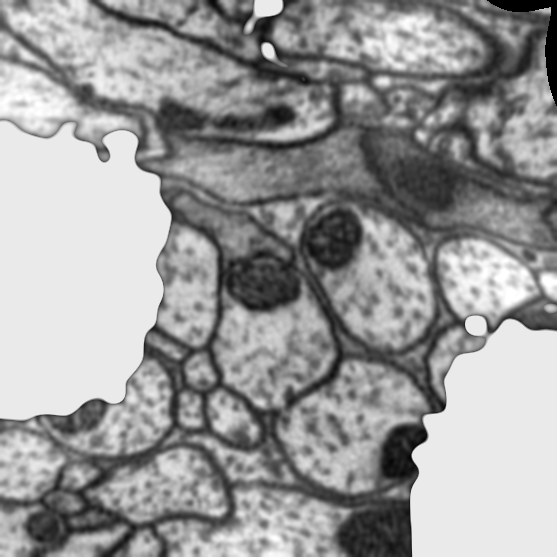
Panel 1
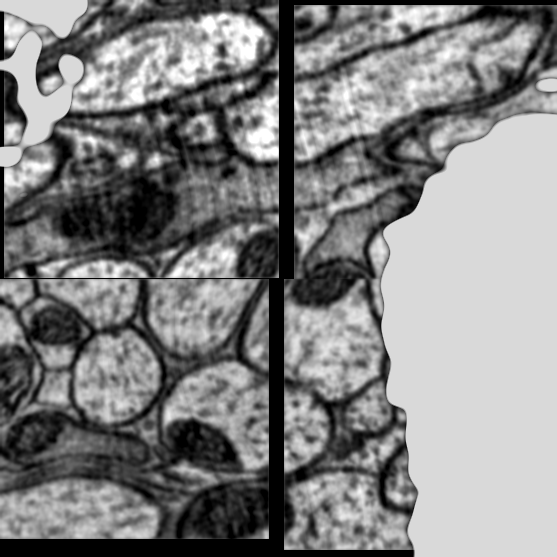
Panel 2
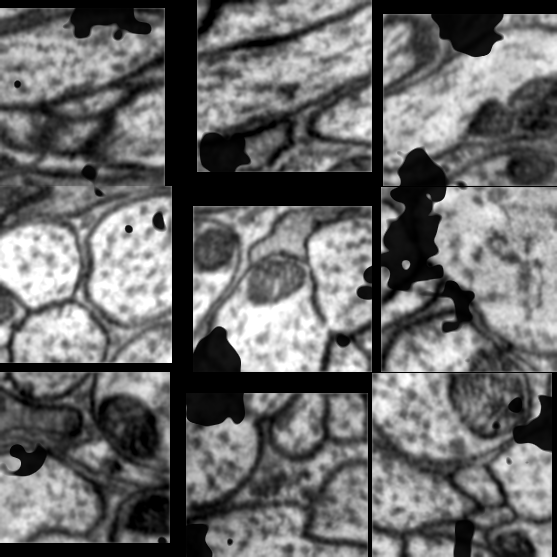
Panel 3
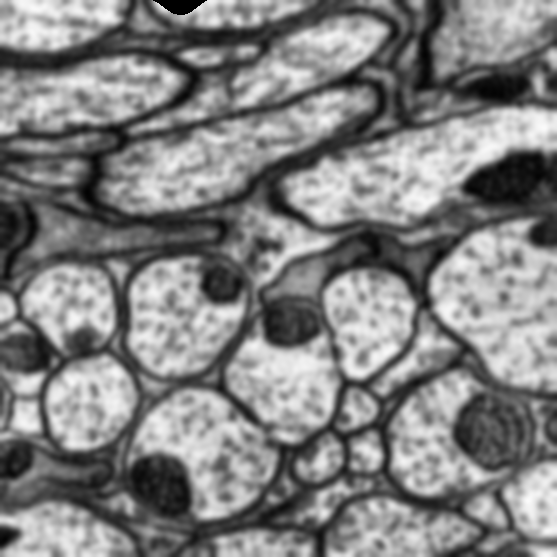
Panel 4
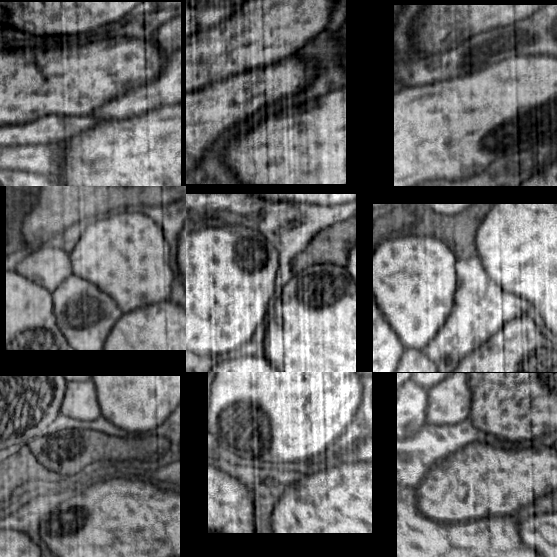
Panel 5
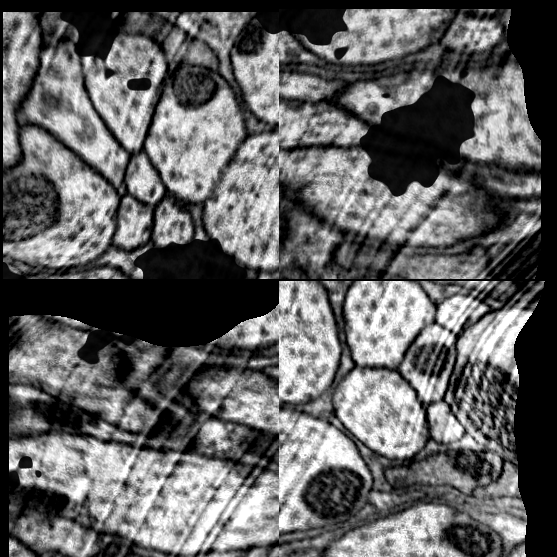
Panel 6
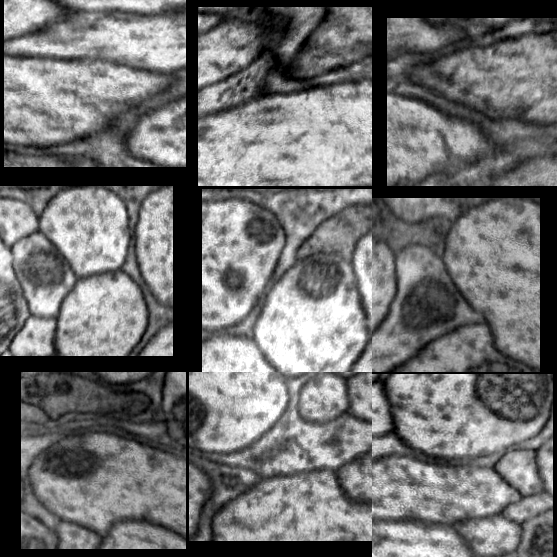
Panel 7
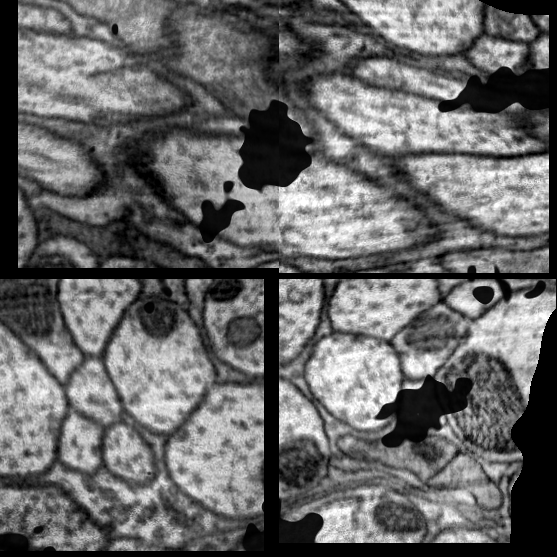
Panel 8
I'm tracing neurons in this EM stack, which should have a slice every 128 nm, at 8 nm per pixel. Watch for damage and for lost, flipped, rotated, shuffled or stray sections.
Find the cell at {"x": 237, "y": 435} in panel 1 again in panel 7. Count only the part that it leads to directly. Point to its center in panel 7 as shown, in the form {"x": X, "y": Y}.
{"x": 325, "y": 398}

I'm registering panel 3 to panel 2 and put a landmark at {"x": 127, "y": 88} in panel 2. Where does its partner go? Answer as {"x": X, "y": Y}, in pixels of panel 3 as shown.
{"x": 59, "y": 76}

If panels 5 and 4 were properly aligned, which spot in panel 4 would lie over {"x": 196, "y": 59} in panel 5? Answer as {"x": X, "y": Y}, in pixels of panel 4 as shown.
{"x": 201, "y": 95}

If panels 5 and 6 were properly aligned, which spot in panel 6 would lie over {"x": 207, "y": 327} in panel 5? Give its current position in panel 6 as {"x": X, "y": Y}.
{"x": 309, "y": 377}

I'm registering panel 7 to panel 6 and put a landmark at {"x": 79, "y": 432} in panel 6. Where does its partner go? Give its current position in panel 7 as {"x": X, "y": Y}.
{"x": 426, "y": 87}

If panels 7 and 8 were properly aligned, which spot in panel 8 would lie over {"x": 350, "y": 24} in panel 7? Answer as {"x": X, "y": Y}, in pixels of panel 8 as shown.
{"x": 191, "y": 57}

